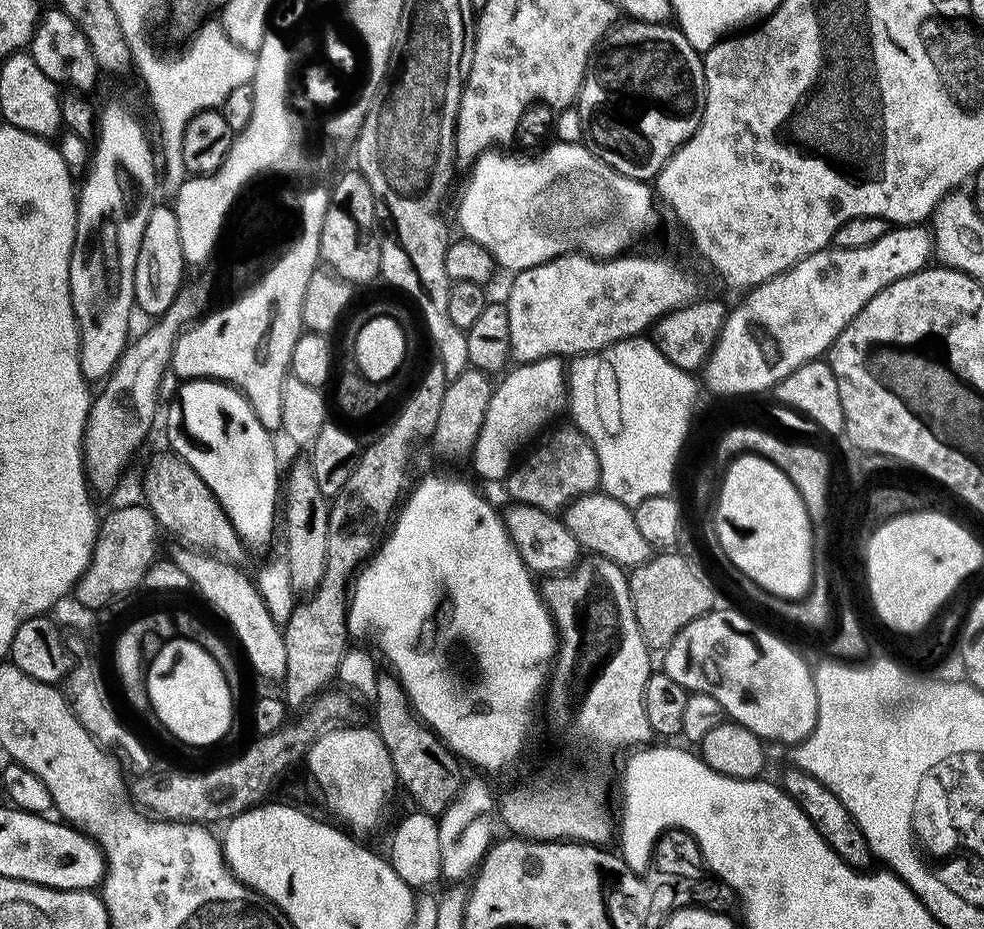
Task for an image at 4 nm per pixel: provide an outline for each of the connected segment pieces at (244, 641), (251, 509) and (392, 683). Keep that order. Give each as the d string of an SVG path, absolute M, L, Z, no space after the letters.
M180 550L174 556L178 566L188 576L191 587L197 588L204 595L204 600L232 627L236 635L235 643L240 643L239 651L244 651L243 659L252 663L252 668L268 680L283 681L286 674L286 642L281 625L274 622L267 612L266 602L255 583L248 581L248 576L237 565L225 564L215 556L201 554L195 550Z
M185 380L179 385L176 405L168 412L168 444L175 455L180 456L210 486L214 498L224 507L228 521L234 526L245 545L253 549L263 549L271 542L272 531L278 523L278 497L282 492L282 470L276 465L276 444L273 433L258 422L258 414L250 402L232 387L221 380Z
M380 674L376 678L376 721L374 727L377 734L386 742L386 750L390 750L390 762L396 771L396 779L401 789L408 791L415 807L422 812L439 817L446 811L460 787L464 785L466 773L463 772L460 757L453 754L450 749L436 737L431 728L424 725L424 721L412 709L408 695L400 681L391 674Z

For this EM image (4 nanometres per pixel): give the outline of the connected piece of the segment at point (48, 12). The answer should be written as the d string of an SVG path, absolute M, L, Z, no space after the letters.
M59 6L45 7L41 11L40 21L32 35L30 51L34 62L38 62L38 70L42 70L42 74L46 74L46 78L50 78L57 86L88 94L102 79L94 50L90 50L90 42L86 42L86 34L78 30L74 18L70 18L70 14L66 14Z

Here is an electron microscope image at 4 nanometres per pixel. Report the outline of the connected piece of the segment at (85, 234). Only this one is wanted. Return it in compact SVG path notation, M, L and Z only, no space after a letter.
M112 100L98 116L98 135L91 149L91 163L78 184L76 202L76 237L70 254L70 298L80 331L80 365L85 380L103 382L116 368L124 349L130 343L128 327L134 313L134 270L138 262L138 250L142 246L142 230L146 230L146 218L157 203L158 164L152 161L154 144L148 141L138 117L128 104Z

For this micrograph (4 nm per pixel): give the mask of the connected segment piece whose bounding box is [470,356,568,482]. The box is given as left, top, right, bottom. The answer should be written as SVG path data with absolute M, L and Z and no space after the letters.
M547 356L514 368L505 371L502 376L504 381L493 387L485 421L470 455L470 462L484 480L503 481L514 467L516 451L535 432L543 433L549 427L547 424L566 408L568 377L565 361L561 357Z

